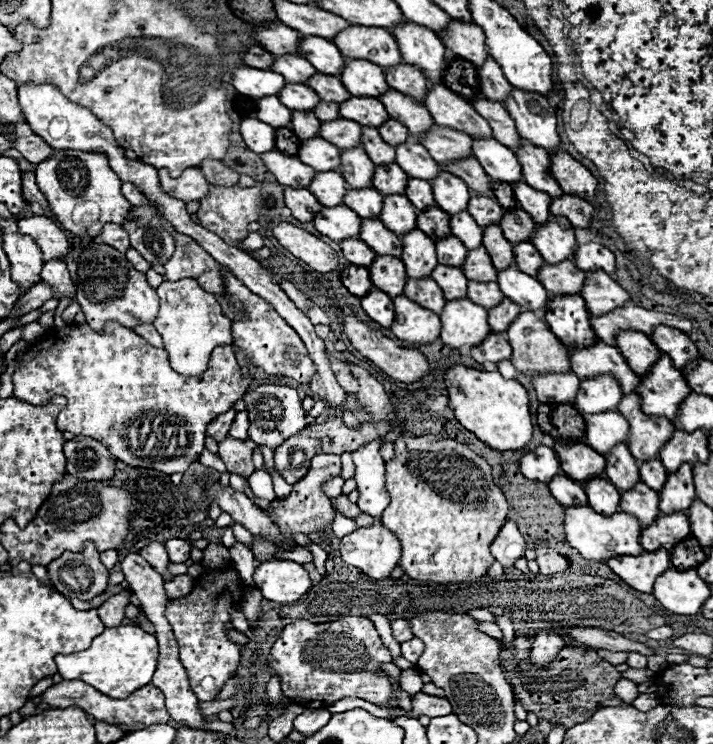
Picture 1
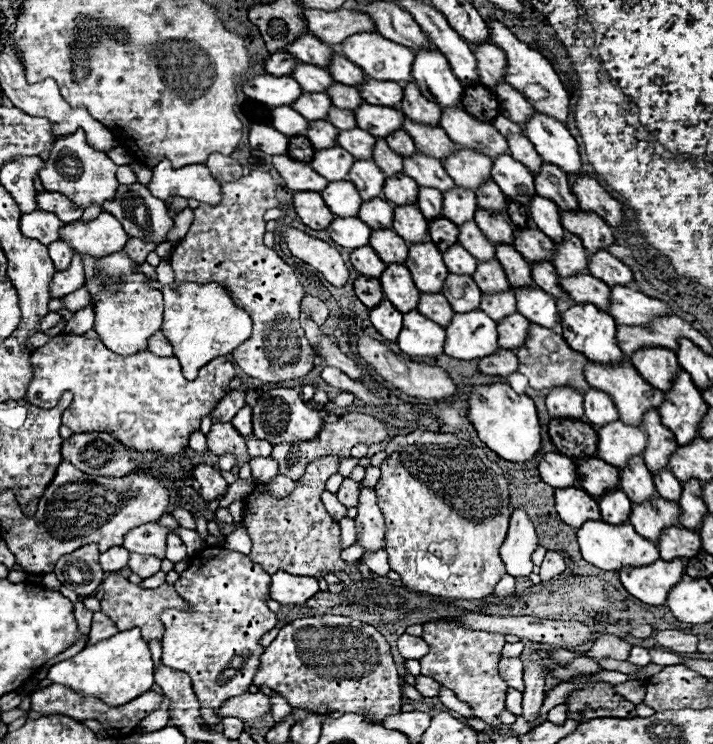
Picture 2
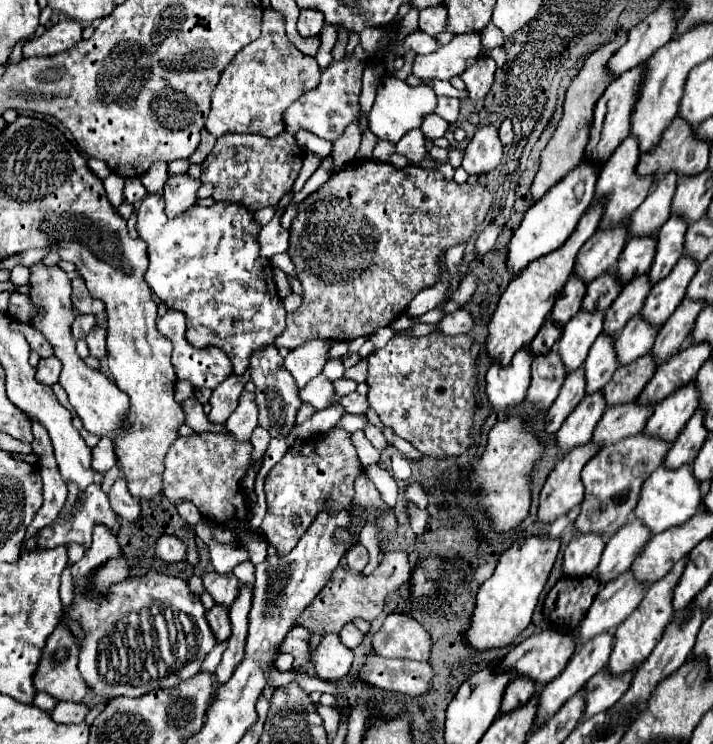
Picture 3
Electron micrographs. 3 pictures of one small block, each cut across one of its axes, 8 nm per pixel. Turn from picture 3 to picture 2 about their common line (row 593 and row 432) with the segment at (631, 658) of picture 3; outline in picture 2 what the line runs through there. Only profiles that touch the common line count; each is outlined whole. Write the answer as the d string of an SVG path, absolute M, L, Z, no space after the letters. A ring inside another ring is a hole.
M652 410L644 416L644 432L648 434L648 446L644 450L646 466L652 474L658 474L660 470L666 470L668 458L678 448L678 442L674 434L662 424L658 410Z

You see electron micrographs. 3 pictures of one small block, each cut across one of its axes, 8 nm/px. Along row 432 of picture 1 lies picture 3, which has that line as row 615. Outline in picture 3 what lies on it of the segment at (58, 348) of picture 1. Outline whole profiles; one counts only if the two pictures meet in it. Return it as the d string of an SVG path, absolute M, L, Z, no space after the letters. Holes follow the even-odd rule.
M148 572L142 578L130 578L120 584L114 584L104 598L88 600L76 594L72 604L72 618L80 618L78 622L86 634L80 642L80 674L86 680L88 688L92 688L104 698L138 698L158 688L176 686L178 682L198 674L204 656L216 646L216 638L206 622L206 610L200 598L190 592L186 580L170 578L158 572ZM152 622L156 624L158 632L158 650L154 650L156 642L152 638Z

